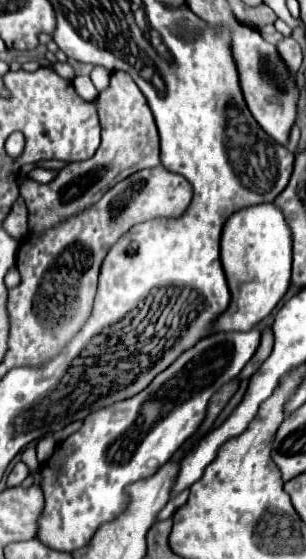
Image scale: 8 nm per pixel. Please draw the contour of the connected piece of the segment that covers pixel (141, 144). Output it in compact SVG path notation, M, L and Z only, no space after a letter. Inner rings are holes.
M113 72L111 84L99 92L97 110L101 120L101 146L93 158L83 162L71 162L59 170L57 178L49 184L39 184L29 178L21 178L19 194L25 198L29 210L29 226L33 232L43 232L57 222L81 212L85 206L95 204L107 190L125 180L127 176L143 170L155 168L159 160L159 134L155 128L153 114L147 106L145 96L127 72Z

